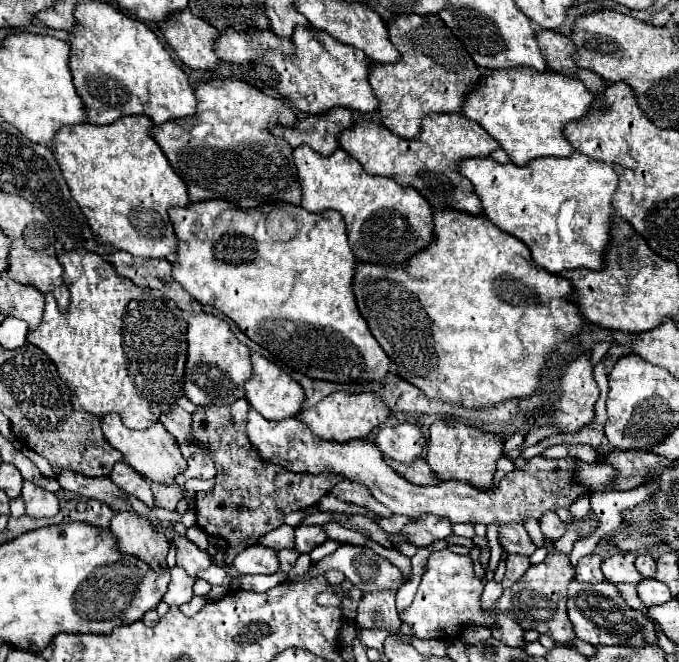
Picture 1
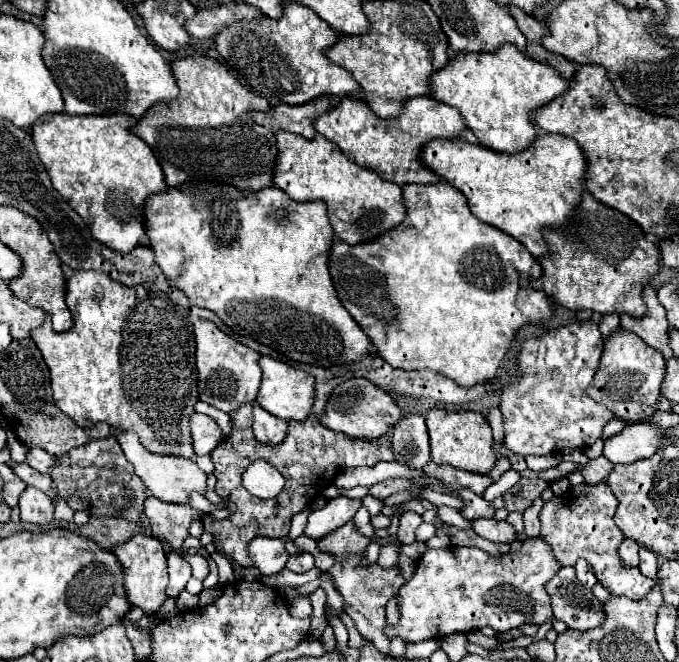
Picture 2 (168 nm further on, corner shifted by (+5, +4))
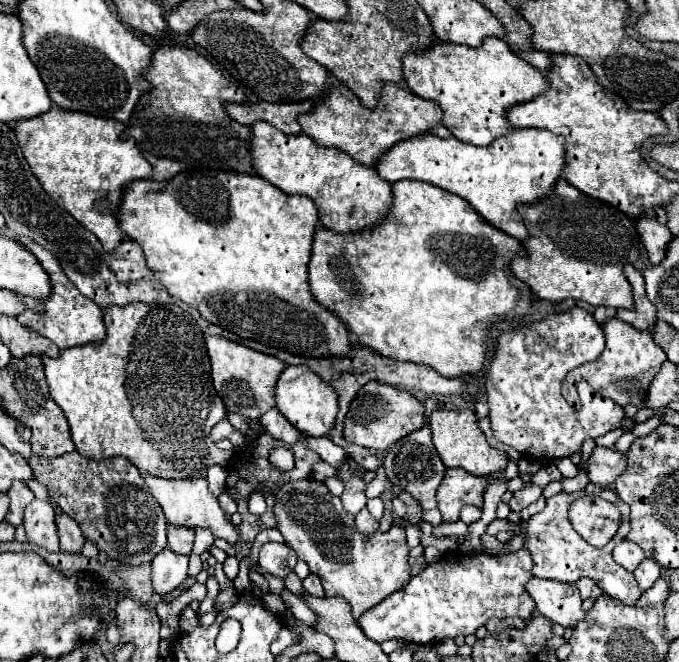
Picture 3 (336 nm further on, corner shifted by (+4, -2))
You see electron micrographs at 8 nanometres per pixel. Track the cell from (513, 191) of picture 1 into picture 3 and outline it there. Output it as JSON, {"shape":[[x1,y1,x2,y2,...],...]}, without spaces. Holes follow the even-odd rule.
{"shape":[[513,128,507,136,495,138,489,146,471,146,453,136,449,136,449,138,439,138,433,134,413,136,413,138,401,140,399,144,391,146,385,154,381,154,375,164,375,170,387,182,397,182,397,180,405,180,405,178,423,180,423,182,439,186,451,194,457,194,463,200,467,200,489,224,511,234,517,240,523,240,523,238,527,238,527,228,525,228,519,212,515,210,515,206,521,202,531,204,537,198,543,198,545,194,549,194,553,190,559,174,563,172,563,166,565,166,565,142,561,136,551,134,547,130,539,130,539,128,523,128,523,130]]}

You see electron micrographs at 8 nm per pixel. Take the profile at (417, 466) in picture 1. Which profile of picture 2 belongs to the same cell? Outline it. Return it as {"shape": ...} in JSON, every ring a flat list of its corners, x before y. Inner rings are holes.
{"shape":[[242,404,238,410,230,412,232,420,232,430,228,436,220,440,220,444,212,450,210,458,214,462,214,476,218,478,216,482,216,494,232,502,236,510,222,518,216,520,206,514,202,518,204,530,212,534,212,542,222,552,226,558,232,562,250,568,252,560,248,556,248,542,258,538,258,536,268,536,268,538,286,538,290,532,290,520,296,512,304,510,306,506,312,504,312,498,320,496,328,486,334,484,336,476,346,470,346,468,358,468,358,466,374,466,380,460,394,460,394,452,390,450,388,444,378,444,376,440,358,440,350,438,346,434,334,432,318,422,314,414,310,414,304,422,290,422,290,434,280,446,264,446,258,442,252,434,252,404],[254,460,266,460,270,462,280,474,286,478,284,490,270,500,262,500,252,496,244,486,242,486,242,474,244,470,254,462]]}

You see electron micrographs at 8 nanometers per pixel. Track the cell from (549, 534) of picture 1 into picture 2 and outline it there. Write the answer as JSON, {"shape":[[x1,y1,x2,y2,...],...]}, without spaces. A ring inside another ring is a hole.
{"shape":[[536,498,534,504,524,510,524,526,526,526,526,536,528,538,540,536,540,518,538,518,538,514,540,514,542,506,544,506,542,498]]}

